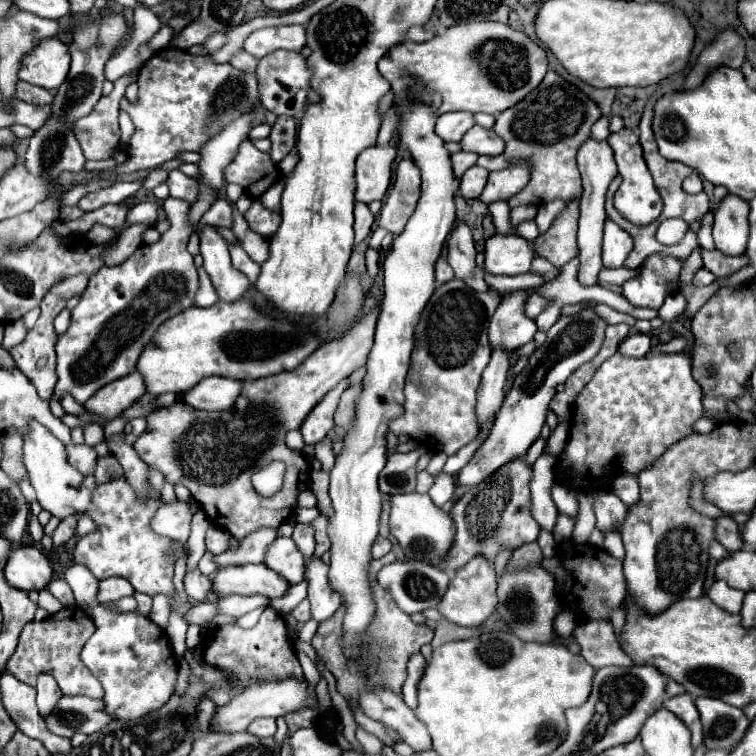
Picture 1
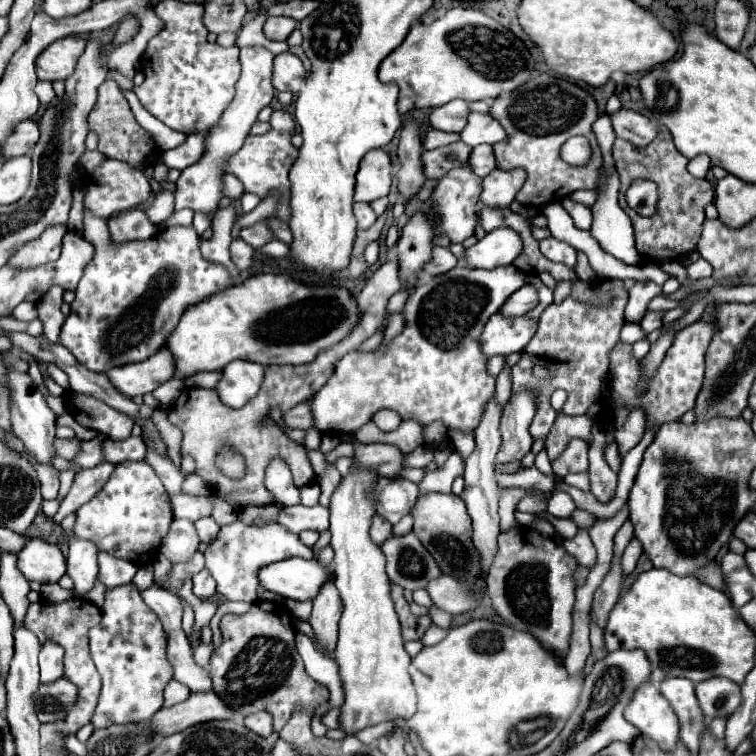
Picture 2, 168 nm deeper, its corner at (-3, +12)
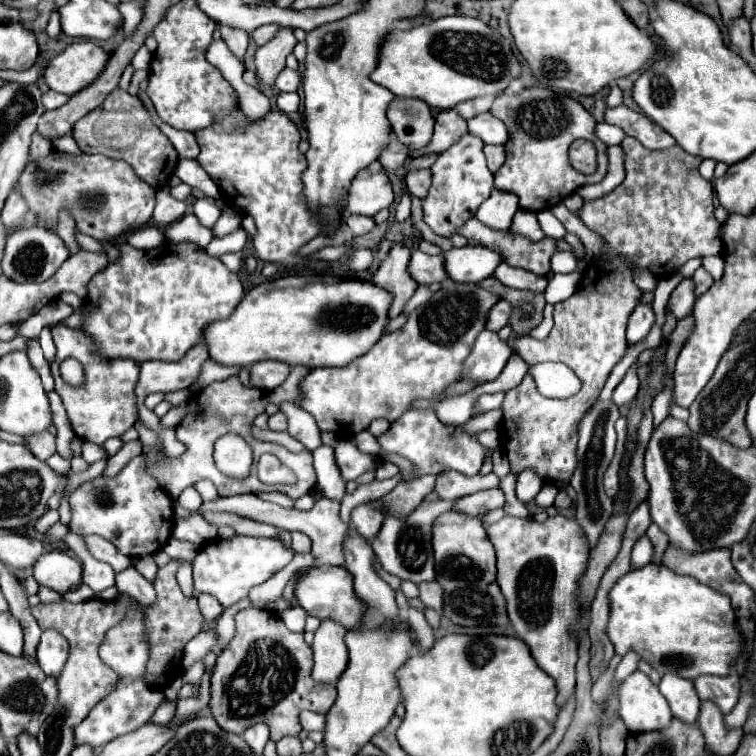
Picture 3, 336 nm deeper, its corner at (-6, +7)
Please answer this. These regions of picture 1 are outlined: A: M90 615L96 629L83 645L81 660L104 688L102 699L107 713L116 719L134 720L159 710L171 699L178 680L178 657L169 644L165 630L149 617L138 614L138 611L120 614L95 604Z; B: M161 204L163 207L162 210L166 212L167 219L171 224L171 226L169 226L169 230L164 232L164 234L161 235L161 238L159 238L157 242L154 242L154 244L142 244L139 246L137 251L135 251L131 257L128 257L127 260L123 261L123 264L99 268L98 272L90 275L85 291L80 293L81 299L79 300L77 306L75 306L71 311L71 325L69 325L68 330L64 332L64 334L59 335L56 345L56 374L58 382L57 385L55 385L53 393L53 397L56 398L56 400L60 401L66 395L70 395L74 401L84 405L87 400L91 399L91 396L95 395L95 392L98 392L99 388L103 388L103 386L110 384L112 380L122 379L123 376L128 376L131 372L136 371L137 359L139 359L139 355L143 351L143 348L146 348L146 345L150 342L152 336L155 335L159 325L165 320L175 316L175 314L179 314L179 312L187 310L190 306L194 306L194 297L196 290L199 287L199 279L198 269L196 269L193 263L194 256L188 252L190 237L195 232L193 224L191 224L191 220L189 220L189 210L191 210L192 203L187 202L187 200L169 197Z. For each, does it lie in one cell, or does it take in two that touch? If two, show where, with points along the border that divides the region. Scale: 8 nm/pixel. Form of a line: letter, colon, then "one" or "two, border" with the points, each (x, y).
A: one
B: one

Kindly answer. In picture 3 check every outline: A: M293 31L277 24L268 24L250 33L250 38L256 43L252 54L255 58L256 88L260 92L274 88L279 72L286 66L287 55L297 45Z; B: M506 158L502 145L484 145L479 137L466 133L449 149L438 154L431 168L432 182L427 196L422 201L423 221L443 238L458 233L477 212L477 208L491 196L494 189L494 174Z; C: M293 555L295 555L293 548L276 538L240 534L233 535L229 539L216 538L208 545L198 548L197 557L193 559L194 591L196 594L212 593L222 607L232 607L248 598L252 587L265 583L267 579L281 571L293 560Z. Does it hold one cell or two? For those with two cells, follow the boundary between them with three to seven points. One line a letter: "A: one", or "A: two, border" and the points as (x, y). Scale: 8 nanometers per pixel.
A: two, border (281, 28), (270, 40), (256, 47)
B: two, border (484, 145), (481, 149), (485, 163), (493, 174)
C: one

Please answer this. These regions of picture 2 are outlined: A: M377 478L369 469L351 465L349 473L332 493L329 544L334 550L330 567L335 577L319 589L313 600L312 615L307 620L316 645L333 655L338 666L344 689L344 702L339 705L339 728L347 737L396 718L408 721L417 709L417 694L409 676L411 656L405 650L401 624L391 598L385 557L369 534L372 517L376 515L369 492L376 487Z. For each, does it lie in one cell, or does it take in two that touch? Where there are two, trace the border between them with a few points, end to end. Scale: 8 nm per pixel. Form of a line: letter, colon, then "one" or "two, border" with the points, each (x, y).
A: two, border (334, 580), (342, 610), (337, 624), (333, 654)

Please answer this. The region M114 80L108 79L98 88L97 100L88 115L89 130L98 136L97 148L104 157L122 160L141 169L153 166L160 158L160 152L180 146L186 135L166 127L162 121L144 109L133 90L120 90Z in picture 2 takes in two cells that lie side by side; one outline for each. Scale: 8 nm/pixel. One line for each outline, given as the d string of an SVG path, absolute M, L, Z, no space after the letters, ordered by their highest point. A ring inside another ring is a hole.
M108 79L98 88L97 100L92 111L88 115L89 130L95 132L98 136L97 148L104 157L122 160L141 169L147 166L153 166L160 158L161 149L155 144L152 134L149 134L145 128L142 128L134 116L126 97L114 80Z
M122 90L122 93L126 97L138 124L145 128L149 134L152 134L155 144L162 152L176 148L176 146L180 146L186 140L186 135L166 127L166 124L163 124L162 121L148 113L142 103L138 101L138 97L136 97L136 93L133 90Z

